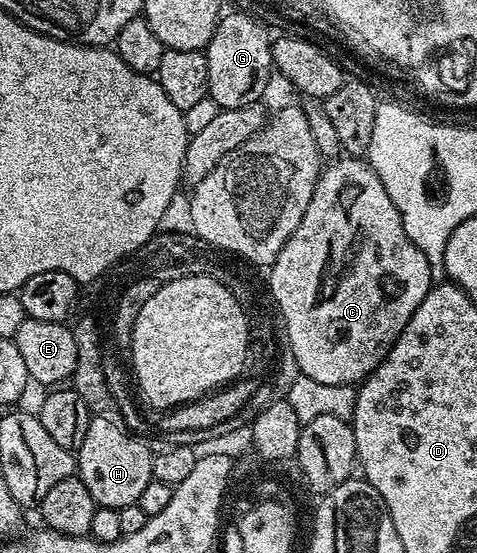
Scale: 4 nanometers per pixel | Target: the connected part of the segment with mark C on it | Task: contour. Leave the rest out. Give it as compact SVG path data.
M338 156L331 162L334 163L331 166L329 163L318 176L318 183L312 192L312 200L308 200L308 212L304 212L304 220L296 224L296 232L292 232L288 244L280 248L276 260L269 267L268 289L273 298L273 305L278 306L279 312L282 313L280 322L286 329L286 336L290 341L292 356L295 357L298 365L299 375L311 377L319 384L357 387L388 356L388 352L404 332L408 320L412 320L412 312L416 312L416 308L420 308L420 300L428 296L432 285L432 279L430 279L432 267L430 261L424 256L424 252L420 252L420 248L416 248L416 244L408 240L404 232L404 224L400 220L400 212L396 212L396 204L392 204L392 196L388 196L384 184L380 184L380 176L376 176L369 161L358 156Z

